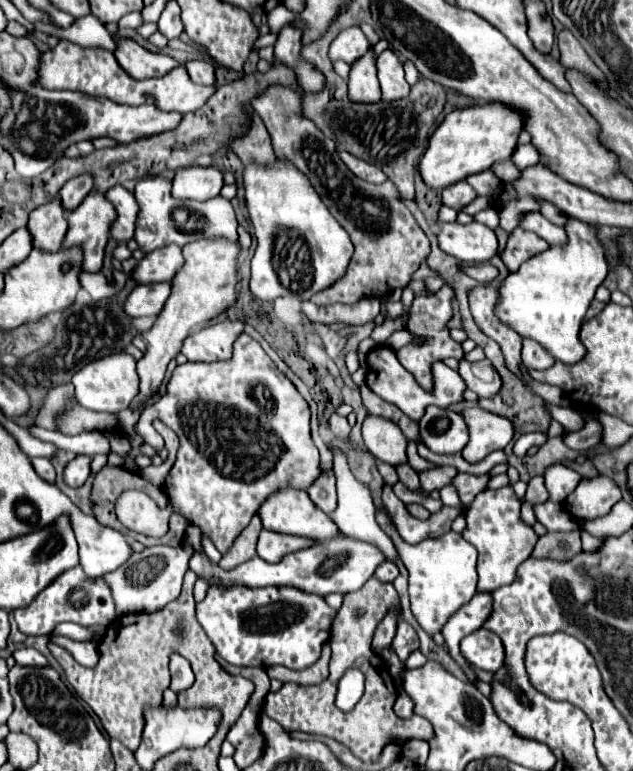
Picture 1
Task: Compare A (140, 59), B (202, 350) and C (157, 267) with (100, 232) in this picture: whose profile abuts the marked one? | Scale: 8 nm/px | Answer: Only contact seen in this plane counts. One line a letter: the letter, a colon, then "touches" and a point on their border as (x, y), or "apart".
A: apart
B: apart
C: apart

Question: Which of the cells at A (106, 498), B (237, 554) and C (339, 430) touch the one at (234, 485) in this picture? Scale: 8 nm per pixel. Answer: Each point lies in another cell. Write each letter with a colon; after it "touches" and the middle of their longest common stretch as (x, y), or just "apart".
A: touches (166, 495)
B: touches (240, 533)
C: apart

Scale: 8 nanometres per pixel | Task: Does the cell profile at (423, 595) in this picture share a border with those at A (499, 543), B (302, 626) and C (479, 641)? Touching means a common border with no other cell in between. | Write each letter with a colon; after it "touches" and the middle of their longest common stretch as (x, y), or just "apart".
A: touches (477, 559)
B: apart
C: apart

